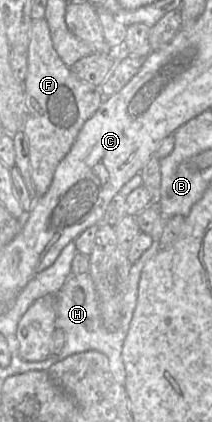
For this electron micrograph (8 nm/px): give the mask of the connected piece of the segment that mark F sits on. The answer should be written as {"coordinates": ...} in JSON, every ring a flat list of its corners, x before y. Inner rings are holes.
{"coordinates":[[44,18,33,20,29,33,27,74,22,81,27,118,20,131,27,143,30,177,39,195,44,194,58,164,67,155,86,121,101,107,106,96,97,86,80,80,54,49]]}

